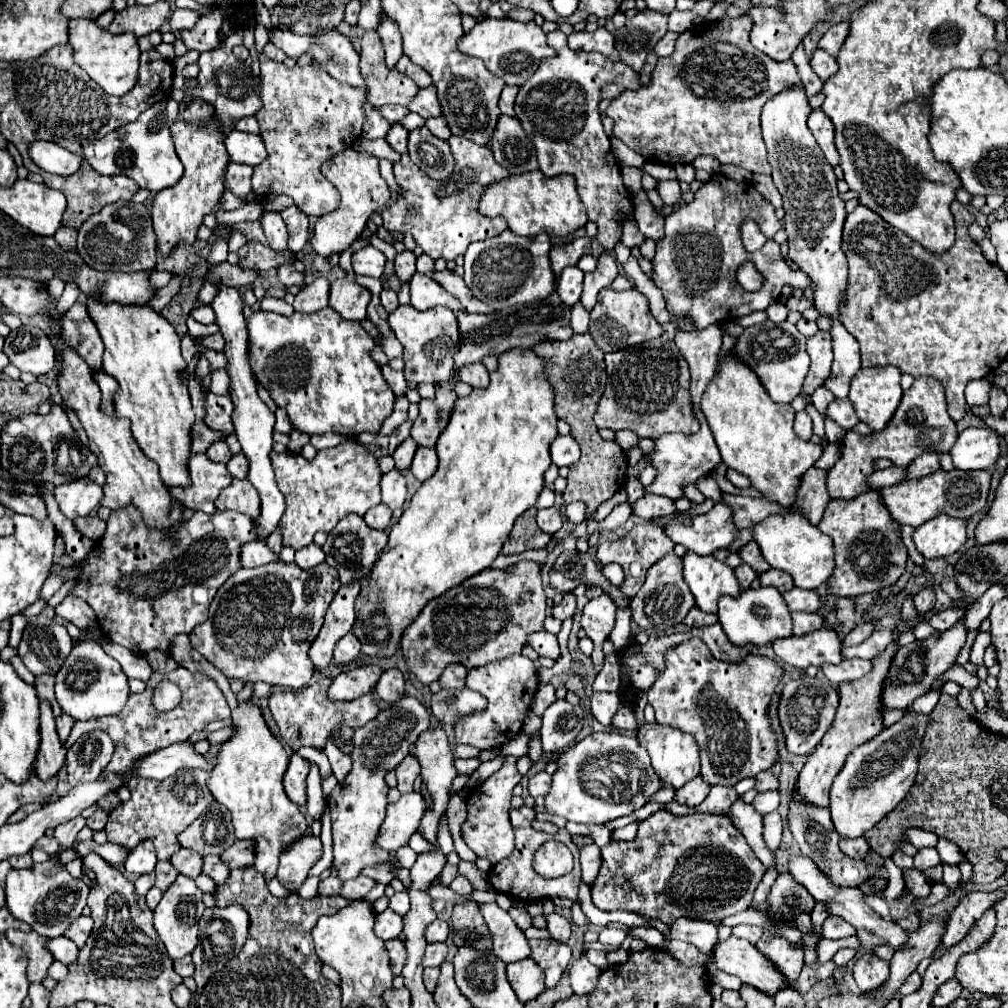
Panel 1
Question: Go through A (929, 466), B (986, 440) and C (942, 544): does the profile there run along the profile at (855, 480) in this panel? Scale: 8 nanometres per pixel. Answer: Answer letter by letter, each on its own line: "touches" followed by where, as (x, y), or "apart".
A: touches (922, 454)
B: touches (954, 441)
C: apart

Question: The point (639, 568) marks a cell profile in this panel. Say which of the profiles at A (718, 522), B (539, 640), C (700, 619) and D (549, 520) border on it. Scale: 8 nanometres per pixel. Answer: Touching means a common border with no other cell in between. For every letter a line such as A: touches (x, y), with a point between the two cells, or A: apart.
A: touches (666, 536)
B: apart
C: apart
D: apart

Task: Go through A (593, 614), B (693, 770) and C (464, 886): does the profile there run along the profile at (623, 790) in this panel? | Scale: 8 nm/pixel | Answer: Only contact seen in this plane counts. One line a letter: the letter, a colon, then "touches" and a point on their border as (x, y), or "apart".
A: apart
B: touches (650, 760)
C: apart

